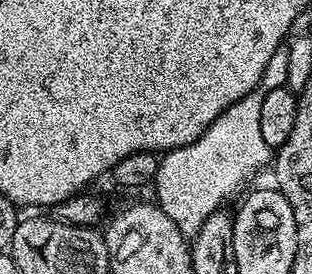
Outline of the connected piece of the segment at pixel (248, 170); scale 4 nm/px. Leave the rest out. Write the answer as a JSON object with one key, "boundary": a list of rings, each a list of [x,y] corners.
{"boundary":[[[288,49],[276,50],[264,71],[261,87],[232,103],[200,139],[161,154],[158,173],[152,182],[152,190],[158,196],[154,196],[156,204],[185,235],[198,233],[208,218],[227,204],[225,201],[229,197],[237,198],[247,188],[246,181],[252,180],[258,169],[271,164],[272,151],[260,136],[260,106],[264,104],[267,89],[287,84],[286,76],[290,73]]]}

